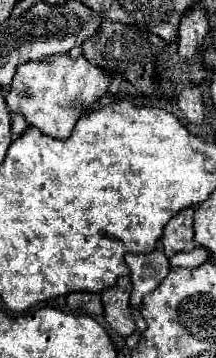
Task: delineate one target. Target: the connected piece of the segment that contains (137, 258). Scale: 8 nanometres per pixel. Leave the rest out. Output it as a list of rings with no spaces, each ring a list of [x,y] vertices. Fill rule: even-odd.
[[[151,251],[147,255],[127,253],[125,263],[131,269],[131,281],[133,281],[131,305],[139,309],[143,305],[143,297],[151,293],[167,277],[171,265],[163,251]]]

